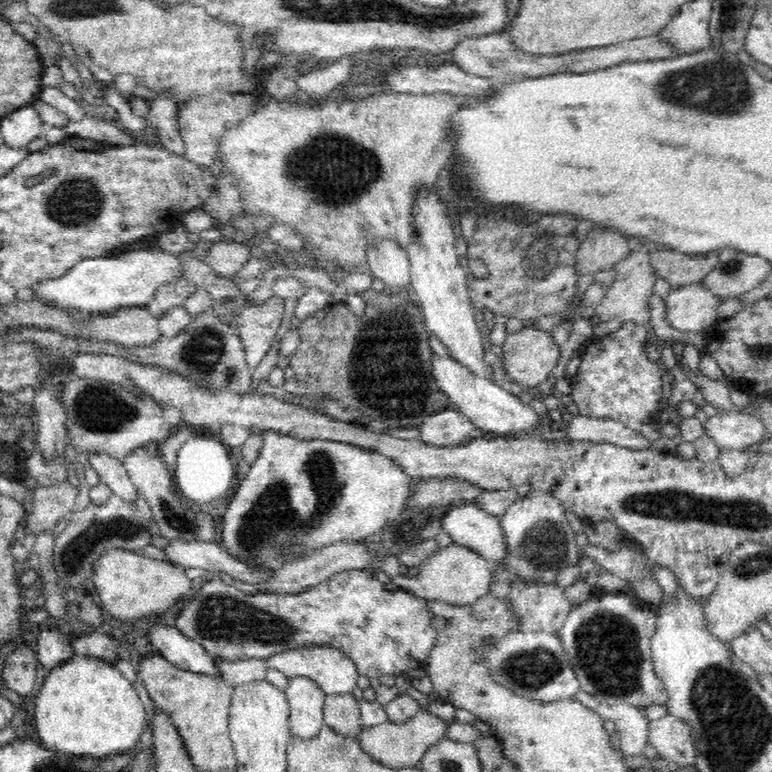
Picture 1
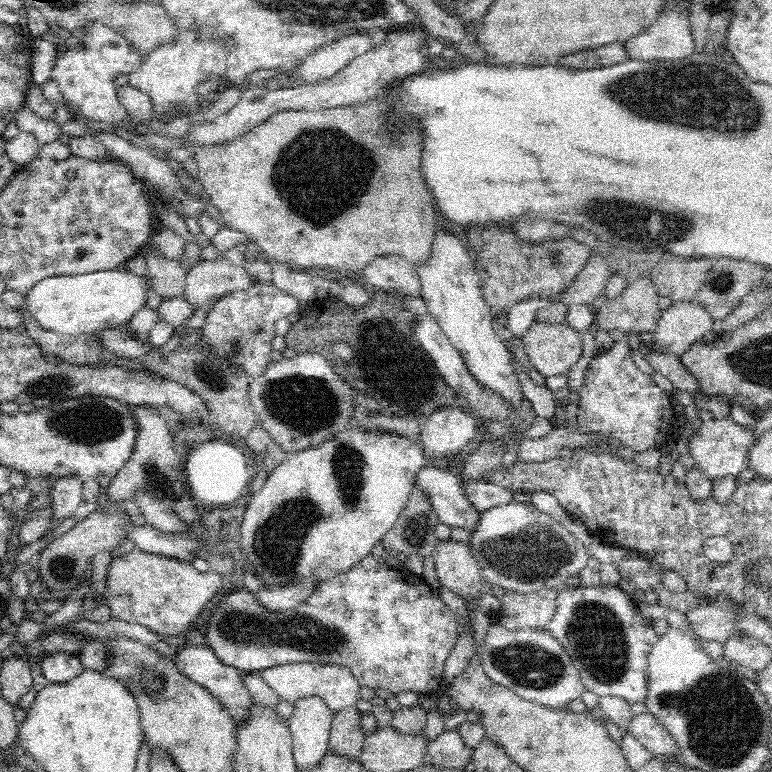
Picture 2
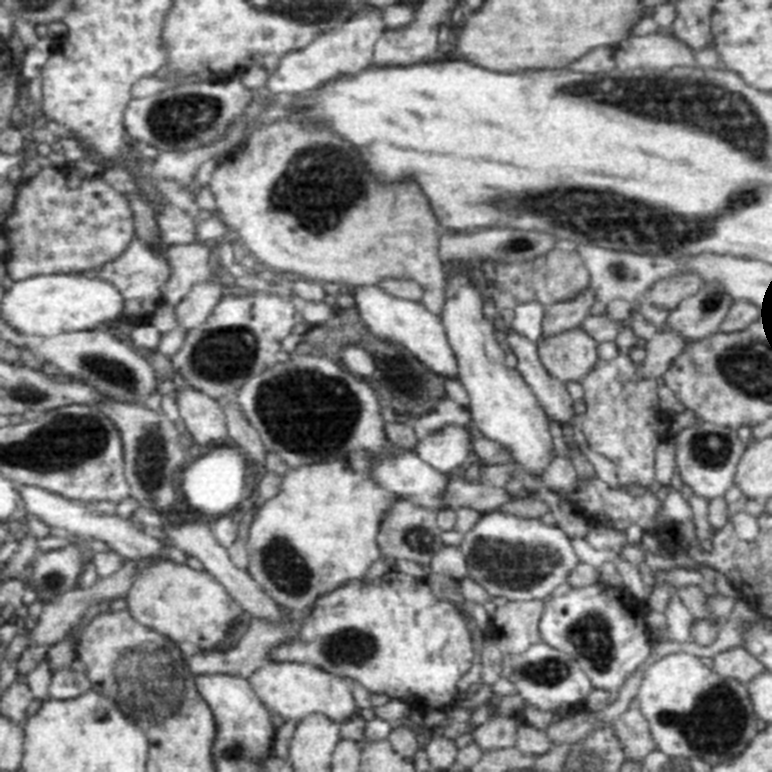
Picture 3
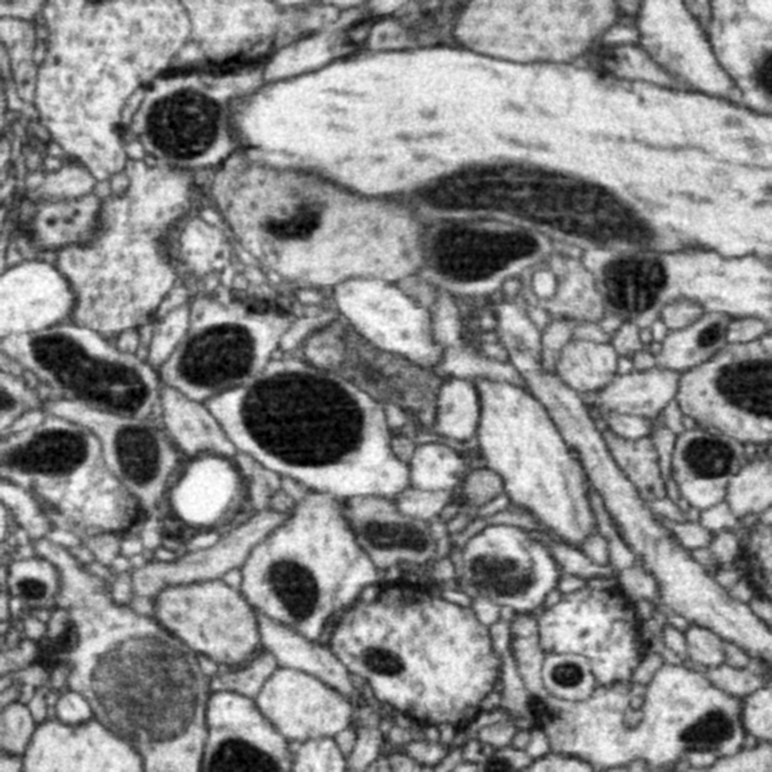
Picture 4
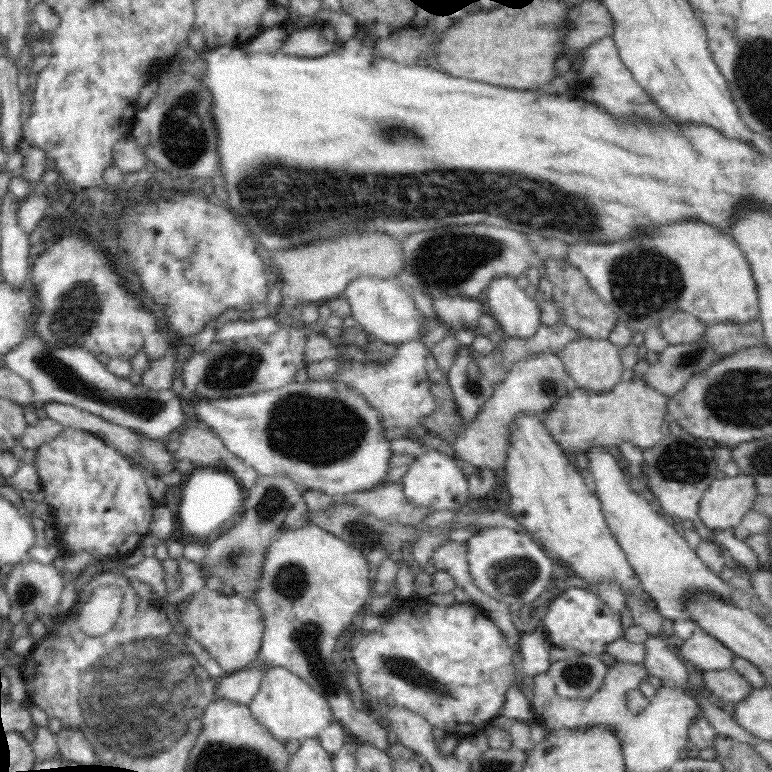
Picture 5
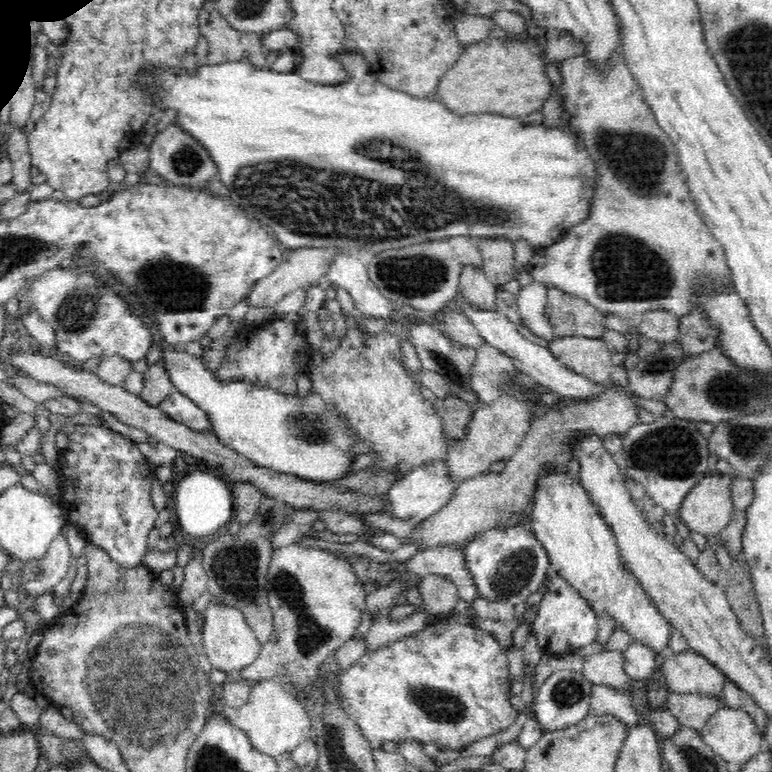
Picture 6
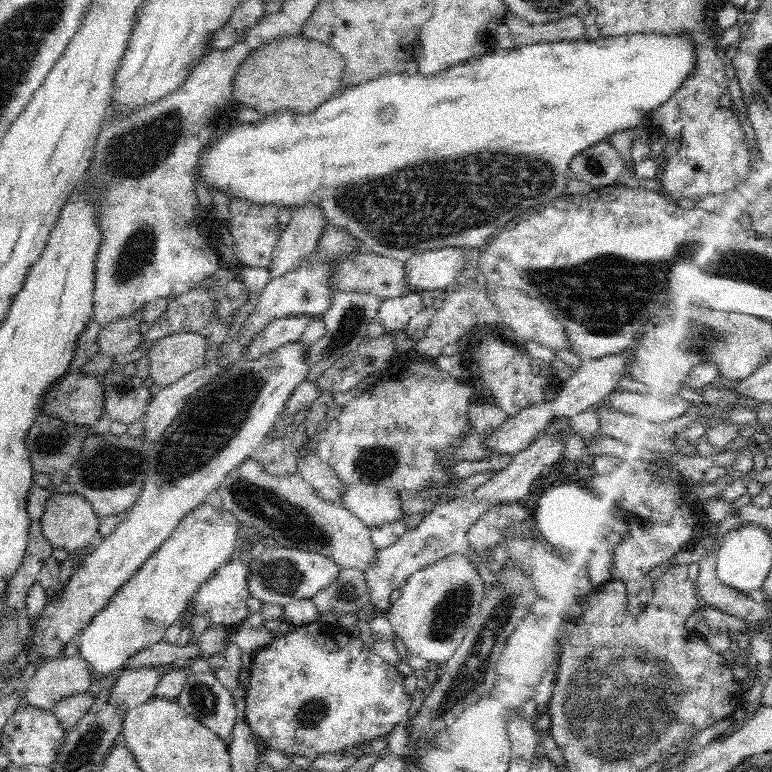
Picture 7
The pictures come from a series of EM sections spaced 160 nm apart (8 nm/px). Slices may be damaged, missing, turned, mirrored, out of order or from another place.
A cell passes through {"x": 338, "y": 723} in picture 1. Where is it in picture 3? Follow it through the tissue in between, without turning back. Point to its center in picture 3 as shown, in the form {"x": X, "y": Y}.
{"x": 346, "y": 759}

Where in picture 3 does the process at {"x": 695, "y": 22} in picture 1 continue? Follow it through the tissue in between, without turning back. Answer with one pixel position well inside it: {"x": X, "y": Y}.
{"x": 661, "y": 51}

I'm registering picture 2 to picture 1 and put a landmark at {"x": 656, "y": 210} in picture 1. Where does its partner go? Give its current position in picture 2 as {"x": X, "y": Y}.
{"x": 655, "y": 209}

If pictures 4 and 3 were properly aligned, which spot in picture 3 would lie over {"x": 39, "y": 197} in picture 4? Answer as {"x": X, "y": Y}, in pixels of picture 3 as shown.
{"x": 42, "y": 204}

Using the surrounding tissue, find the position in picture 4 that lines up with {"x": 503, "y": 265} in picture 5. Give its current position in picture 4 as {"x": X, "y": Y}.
{"x": 505, "y": 268}

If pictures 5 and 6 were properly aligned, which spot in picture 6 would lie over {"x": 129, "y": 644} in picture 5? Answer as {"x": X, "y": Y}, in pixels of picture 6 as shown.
{"x": 135, "y": 626}

